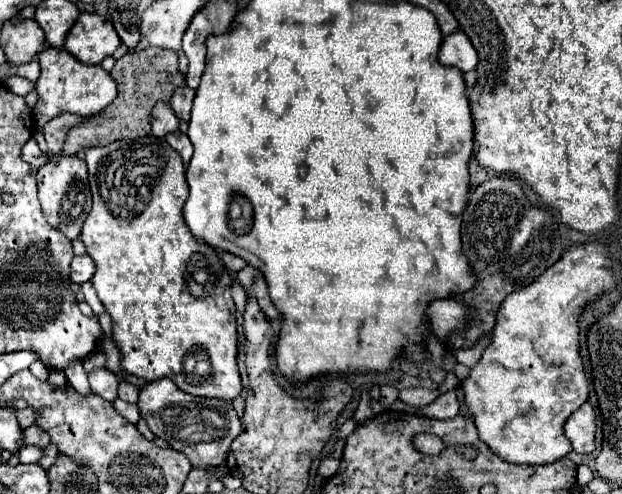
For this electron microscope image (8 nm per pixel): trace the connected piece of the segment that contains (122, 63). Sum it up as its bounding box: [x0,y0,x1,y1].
[62,49,186,155]

